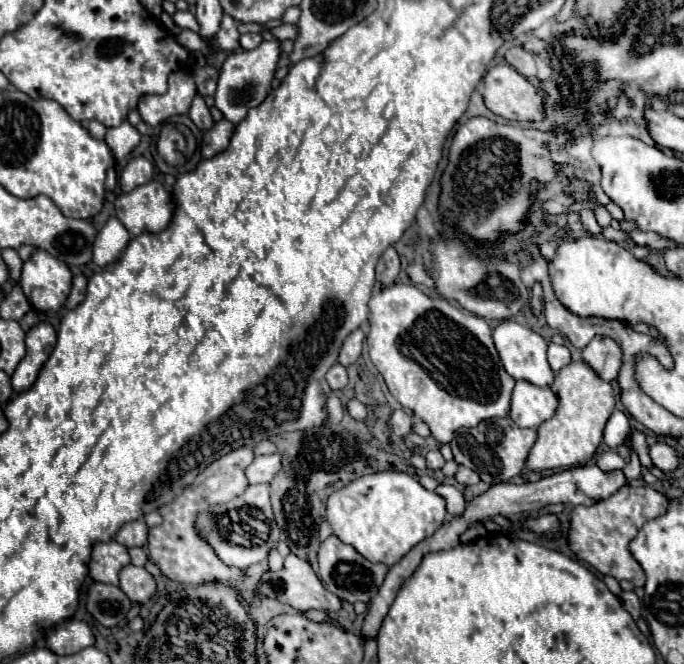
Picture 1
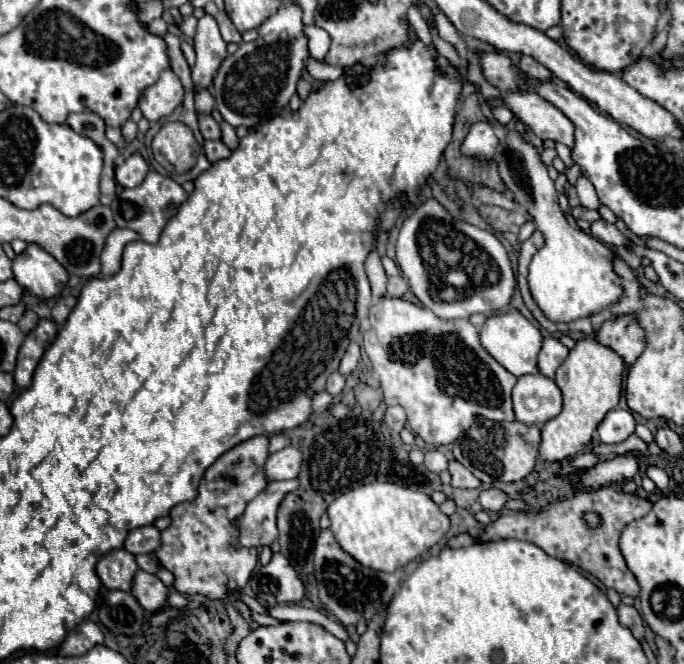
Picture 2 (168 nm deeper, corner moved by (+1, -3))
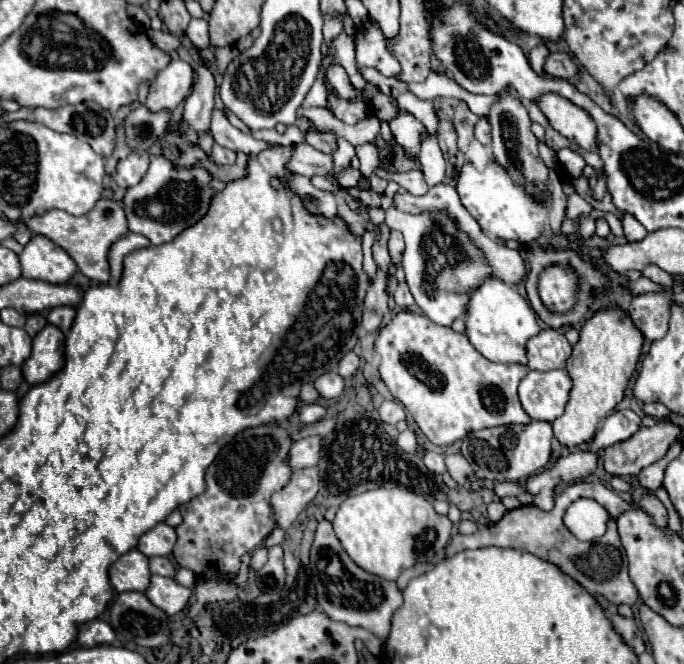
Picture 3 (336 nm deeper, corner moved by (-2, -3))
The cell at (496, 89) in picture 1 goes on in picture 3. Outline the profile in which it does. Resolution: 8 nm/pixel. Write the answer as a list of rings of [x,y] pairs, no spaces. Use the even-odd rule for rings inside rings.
[[[551,92],[543,94],[539,98],[539,108],[547,116],[549,124],[561,136],[565,136],[569,142],[577,144],[579,148],[583,148],[587,152],[597,150],[595,148],[597,128],[595,128],[595,120],[591,120],[587,110],[583,110],[577,104],[571,104],[571,100],[563,98],[559,94],[551,94]]]

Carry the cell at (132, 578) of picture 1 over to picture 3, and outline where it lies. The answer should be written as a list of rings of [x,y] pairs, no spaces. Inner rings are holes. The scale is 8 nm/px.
[[[153,574],[151,576],[151,586],[147,588],[145,594],[157,608],[161,608],[165,614],[173,616],[173,614],[181,612],[189,604],[193,588],[181,586],[173,578]]]

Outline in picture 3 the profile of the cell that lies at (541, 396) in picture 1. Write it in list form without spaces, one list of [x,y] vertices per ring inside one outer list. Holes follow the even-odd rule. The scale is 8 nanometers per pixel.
[[[531,370],[519,384],[519,400],[533,420],[553,422],[563,414],[569,390],[571,378],[565,370]]]

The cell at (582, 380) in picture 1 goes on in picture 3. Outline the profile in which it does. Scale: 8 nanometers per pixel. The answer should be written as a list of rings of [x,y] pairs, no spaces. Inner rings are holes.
[[[607,306],[597,310],[581,328],[581,338],[573,346],[573,354],[567,360],[567,372],[573,380],[571,396],[565,412],[553,422],[555,438],[573,448],[589,442],[601,418],[605,418],[621,400],[631,374],[637,368],[643,346],[643,334],[631,320],[629,312],[621,306]]]

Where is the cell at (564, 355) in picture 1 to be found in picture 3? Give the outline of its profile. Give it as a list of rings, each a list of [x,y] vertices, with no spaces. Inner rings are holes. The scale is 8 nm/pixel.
[[[553,328],[541,330],[527,342],[527,366],[531,370],[559,370],[565,368],[567,358],[571,356],[571,344],[565,334]]]

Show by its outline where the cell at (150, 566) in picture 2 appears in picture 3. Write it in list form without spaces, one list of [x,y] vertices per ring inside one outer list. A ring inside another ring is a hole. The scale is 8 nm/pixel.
[[[151,558],[149,564],[151,564],[151,572],[153,574],[161,574],[161,576],[171,576],[173,578],[175,572],[177,572],[177,568],[175,568],[171,558]]]

